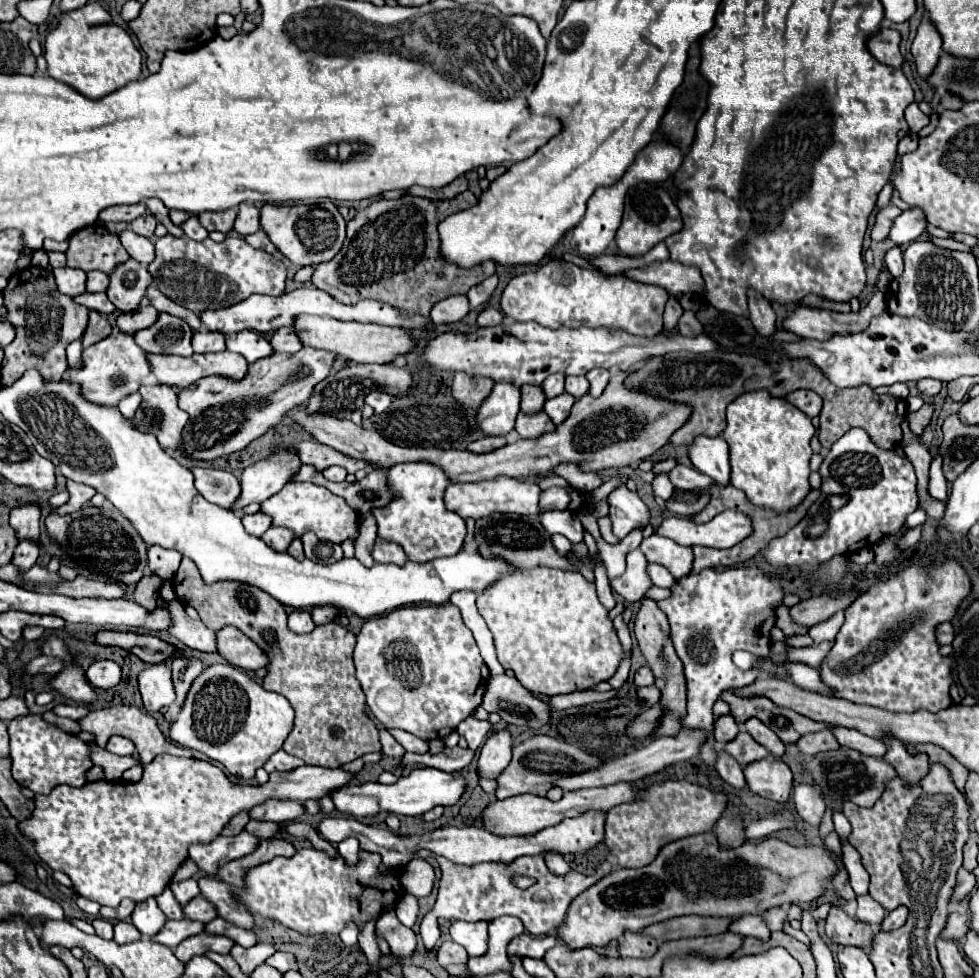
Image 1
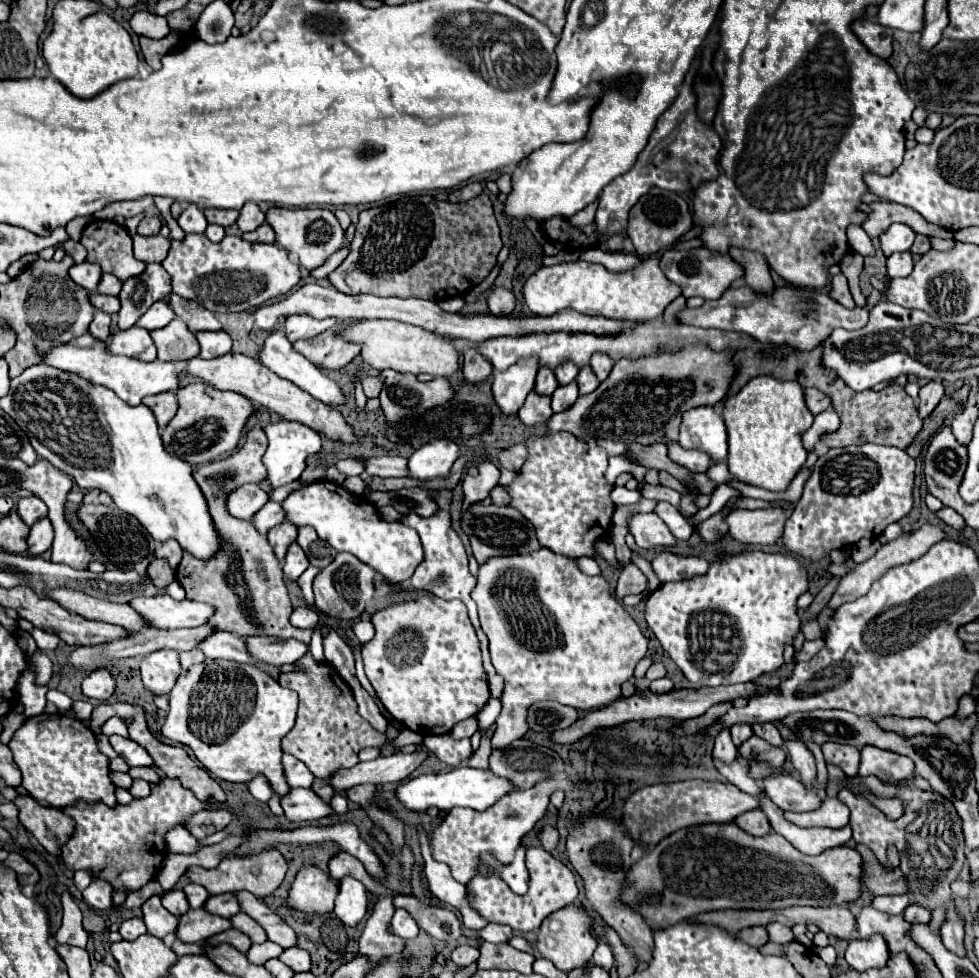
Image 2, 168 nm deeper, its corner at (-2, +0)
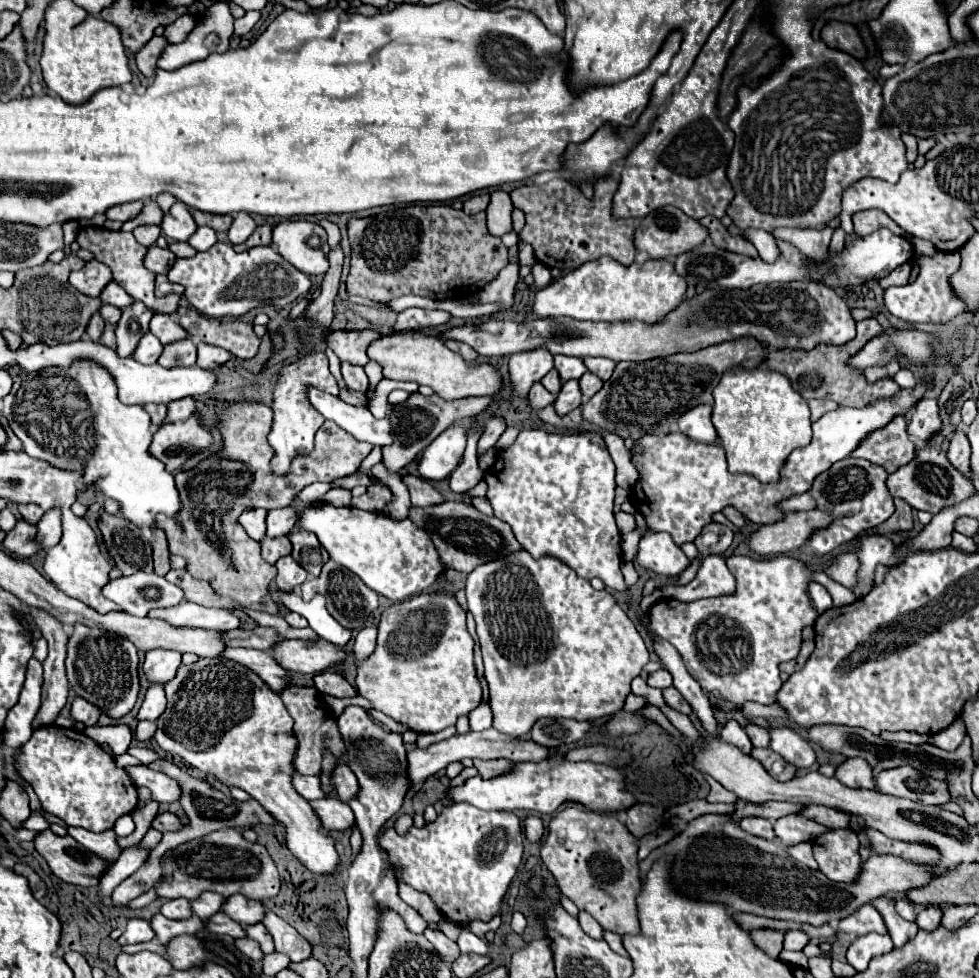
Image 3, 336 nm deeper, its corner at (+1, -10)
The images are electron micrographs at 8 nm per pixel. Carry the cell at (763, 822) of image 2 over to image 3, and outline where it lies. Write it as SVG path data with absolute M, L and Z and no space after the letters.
M746 817L746 819L740 821L740 827L742 827L746 833L752 833L752 835L756 835L756 837L774 839L772 823L766 821L766 819L760 819L760 817Z

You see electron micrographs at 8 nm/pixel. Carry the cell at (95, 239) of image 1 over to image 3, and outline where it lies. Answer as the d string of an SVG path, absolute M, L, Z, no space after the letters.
M84 227L78 231L76 237L78 245L82 249L88 249L90 253L94 253L94 259L108 265L112 269L112 277L118 285L122 285L122 289L126 289L126 293L130 293L130 297L146 303L150 309L154 309L156 313L174 313L180 301L180 295L172 293L166 295L162 299L154 297L154 273L148 271L142 265L142 259L146 255L146 247L140 245L132 233L124 233L124 231L108 231L104 227Z

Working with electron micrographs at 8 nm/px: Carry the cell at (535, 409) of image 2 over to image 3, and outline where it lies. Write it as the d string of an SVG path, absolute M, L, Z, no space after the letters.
M534 383L532 389L530 389L530 395L528 395L528 403L530 403L532 411L540 411L546 405L552 405L554 399L556 397L552 393L546 393L546 389L540 383Z

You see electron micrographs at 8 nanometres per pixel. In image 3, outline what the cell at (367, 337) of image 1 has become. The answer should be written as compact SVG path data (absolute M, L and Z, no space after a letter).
M418 331L382 335L368 347L370 361L376 361L384 377L398 381L416 381L418 385L432 387L442 399L462 399L468 395L492 395L500 387L498 369L492 365L468 363L454 351L450 351L438 337Z

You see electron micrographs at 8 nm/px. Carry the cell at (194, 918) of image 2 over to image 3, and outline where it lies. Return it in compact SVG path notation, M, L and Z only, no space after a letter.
M216 913L214 917L210 917L206 921L206 931L212 931L212 933L226 933L234 939L238 937L244 937L244 927L238 925L236 921L232 921L230 917L226 917L224 913Z

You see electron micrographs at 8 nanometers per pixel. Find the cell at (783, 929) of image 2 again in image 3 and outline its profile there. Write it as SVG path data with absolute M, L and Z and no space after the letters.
M788 931L784 937L784 949L790 951L802 951L806 943L808 943L808 935L802 931Z

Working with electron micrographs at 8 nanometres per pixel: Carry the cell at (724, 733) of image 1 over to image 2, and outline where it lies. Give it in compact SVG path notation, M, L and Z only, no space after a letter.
M737 723L737 725L731 727L731 737L733 737L733 743L735 743L737 747L739 747L743 741L747 741L751 735L753 735L753 731L751 731L751 725L747 725L747 723Z

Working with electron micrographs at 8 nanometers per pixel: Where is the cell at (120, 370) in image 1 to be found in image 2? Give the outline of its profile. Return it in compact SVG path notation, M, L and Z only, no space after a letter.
M131 327L129 331L119 331L109 339L109 351L117 355L135 357L141 361L153 361L157 359L155 343L147 329Z

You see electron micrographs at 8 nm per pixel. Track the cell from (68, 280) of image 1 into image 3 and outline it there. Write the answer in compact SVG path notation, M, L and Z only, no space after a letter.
M98 261L86 263L80 271L70 275L70 285L88 297L98 297L100 291L112 281L112 271Z

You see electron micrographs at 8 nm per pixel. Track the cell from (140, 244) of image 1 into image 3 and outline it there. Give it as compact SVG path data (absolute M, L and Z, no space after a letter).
M152 245L144 257L144 265L152 271L152 273L168 273L168 269L172 267L176 255L170 249L162 249L158 245Z

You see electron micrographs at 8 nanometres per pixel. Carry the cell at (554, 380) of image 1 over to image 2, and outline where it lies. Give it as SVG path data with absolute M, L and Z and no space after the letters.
M569 361L569 363L561 363L561 365L555 367L555 375L557 375L559 385L571 383L571 381L577 377L577 373L579 373L579 369L577 369L577 365L571 363L571 361Z

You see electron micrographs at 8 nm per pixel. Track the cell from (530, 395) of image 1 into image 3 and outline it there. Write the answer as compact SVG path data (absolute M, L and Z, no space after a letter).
M552 369L542 381L540 381L552 395L556 395L558 391L560 391L560 377L558 377L558 371L556 369Z

